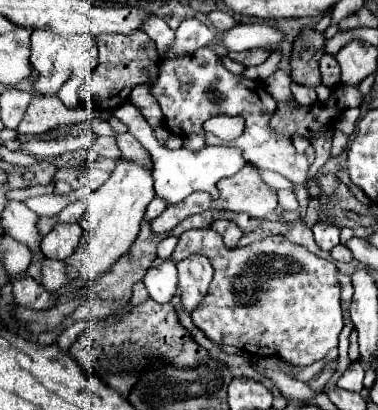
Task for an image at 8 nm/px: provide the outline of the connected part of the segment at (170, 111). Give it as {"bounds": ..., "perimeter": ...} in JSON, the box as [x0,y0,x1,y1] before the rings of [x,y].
{"bounds":[154,48,320,198],"perimeter":[[[202,48],[192,56],[186,58],[172,58],[170,62],[162,62],[162,70],[158,74],[158,80],[154,82],[154,98],[158,100],[166,128],[172,134],[186,134],[196,130],[202,132],[202,124],[216,114],[232,114],[242,116],[246,120],[246,130],[240,138],[236,138],[236,146],[242,148],[244,158],[260,168],[260,170],[272,170],[288,178],[290,182],[304,186],[306,192],[314,198],[320,194],[320,186],[310,182],[308,178],[308,160],[306,154],[298,154],[294,150],[294,144],[290,138],[282,138],[282,134],[276,134],[268,124],[272,114],[276,112],[276,102],[266,92],[266,88],[258,82],[258,94],[256,94],[256,82],[240,78],[232,72],[228,72],[222,66],[222,58],[214,54],[212,48]]]}

